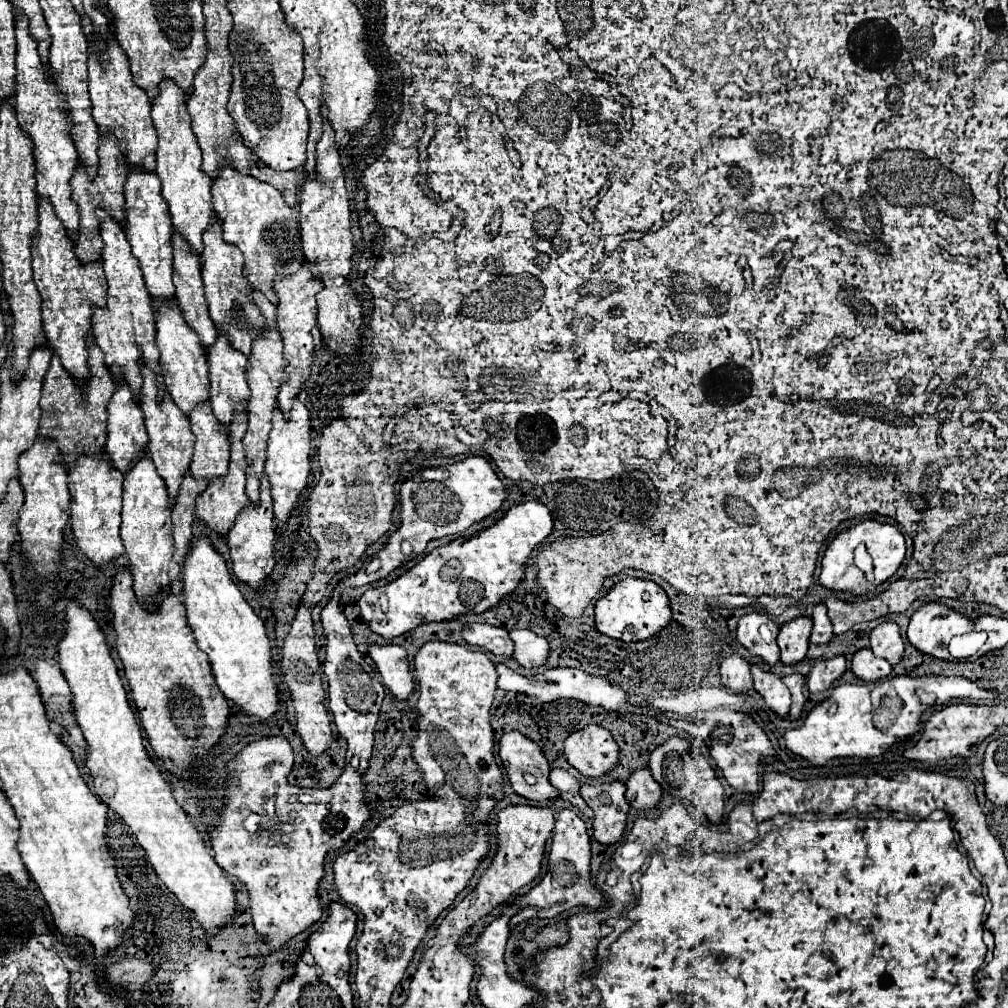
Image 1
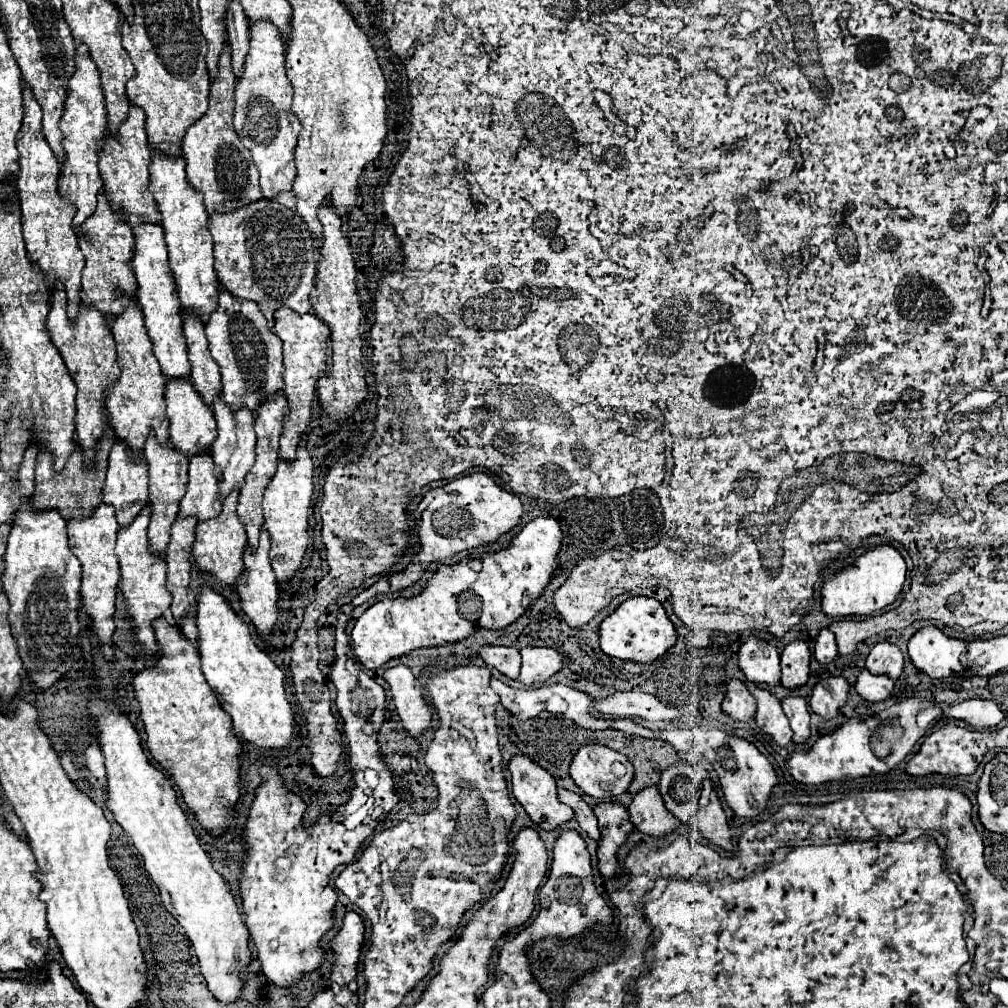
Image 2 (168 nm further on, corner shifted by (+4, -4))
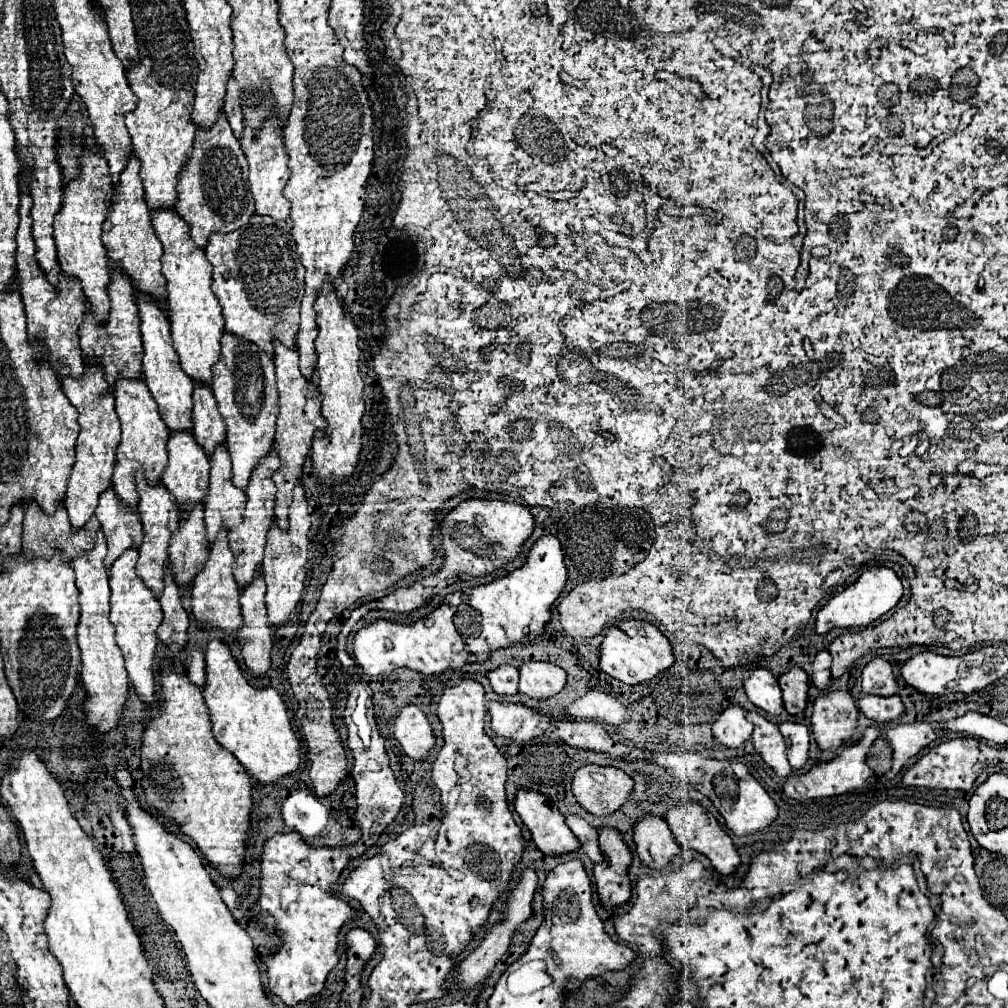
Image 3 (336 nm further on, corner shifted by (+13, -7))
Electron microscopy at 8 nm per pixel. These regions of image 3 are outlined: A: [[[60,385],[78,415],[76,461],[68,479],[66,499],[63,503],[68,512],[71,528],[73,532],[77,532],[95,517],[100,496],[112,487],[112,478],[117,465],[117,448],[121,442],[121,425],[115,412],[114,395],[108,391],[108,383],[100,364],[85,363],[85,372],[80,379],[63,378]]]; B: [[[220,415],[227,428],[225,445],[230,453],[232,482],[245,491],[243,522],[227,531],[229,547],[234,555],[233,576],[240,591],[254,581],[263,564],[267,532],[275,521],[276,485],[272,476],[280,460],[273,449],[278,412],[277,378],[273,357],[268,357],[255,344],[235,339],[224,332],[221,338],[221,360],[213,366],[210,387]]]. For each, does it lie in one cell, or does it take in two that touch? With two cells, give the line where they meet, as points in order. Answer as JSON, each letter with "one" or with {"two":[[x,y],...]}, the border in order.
{"A":"one","B":{"two":[[272,449],[253,470],[245,490]]}}

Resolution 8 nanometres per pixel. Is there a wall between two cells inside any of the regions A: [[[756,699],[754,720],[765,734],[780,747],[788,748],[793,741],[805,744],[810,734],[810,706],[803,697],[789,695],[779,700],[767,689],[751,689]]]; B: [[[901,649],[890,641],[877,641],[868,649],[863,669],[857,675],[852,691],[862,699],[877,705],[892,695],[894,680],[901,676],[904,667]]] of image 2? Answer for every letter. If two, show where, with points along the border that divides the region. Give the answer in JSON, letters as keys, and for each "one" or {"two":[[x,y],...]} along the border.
{"A":{"two":[[781,700],[782,711],[787,717],[793,733],[792,740]]},"B":{"two":[[865,668],[868,668],[875,674],[886,675],[893,680]]}}

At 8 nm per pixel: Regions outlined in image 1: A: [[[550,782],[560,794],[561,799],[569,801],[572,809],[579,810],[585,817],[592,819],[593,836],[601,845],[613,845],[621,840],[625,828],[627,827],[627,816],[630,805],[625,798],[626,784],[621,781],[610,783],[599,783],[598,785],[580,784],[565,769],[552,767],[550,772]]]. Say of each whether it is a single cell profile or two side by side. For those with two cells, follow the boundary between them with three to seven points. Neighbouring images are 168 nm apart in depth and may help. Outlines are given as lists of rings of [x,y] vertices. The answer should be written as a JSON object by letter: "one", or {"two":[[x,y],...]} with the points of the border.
{"A":{"two":[[581,784],[579,794],[593,812],[592,819]]}}

